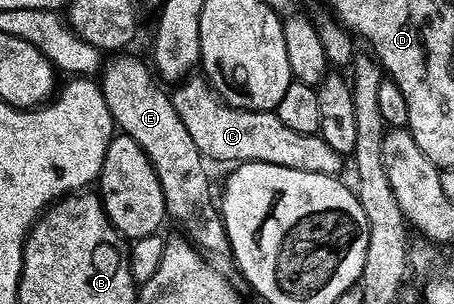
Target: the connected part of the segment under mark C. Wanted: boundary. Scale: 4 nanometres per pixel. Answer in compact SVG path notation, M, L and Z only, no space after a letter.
M192 74L184 78L171 95L175 111L182 119L182 124L186 125L187 132L193 137L194 144L197 145L201 155L209 161L232 162L265 162L266 164L278 164L282 168L298 168L302 172L318 172L319 174L339 175L343 168L345 159L326 140L322 140L319 134L303 134L294 132L278 120L278 116L270 110L239 110L233 106L228 106L217 96L216 91L209 85L207 79L200 74Z

